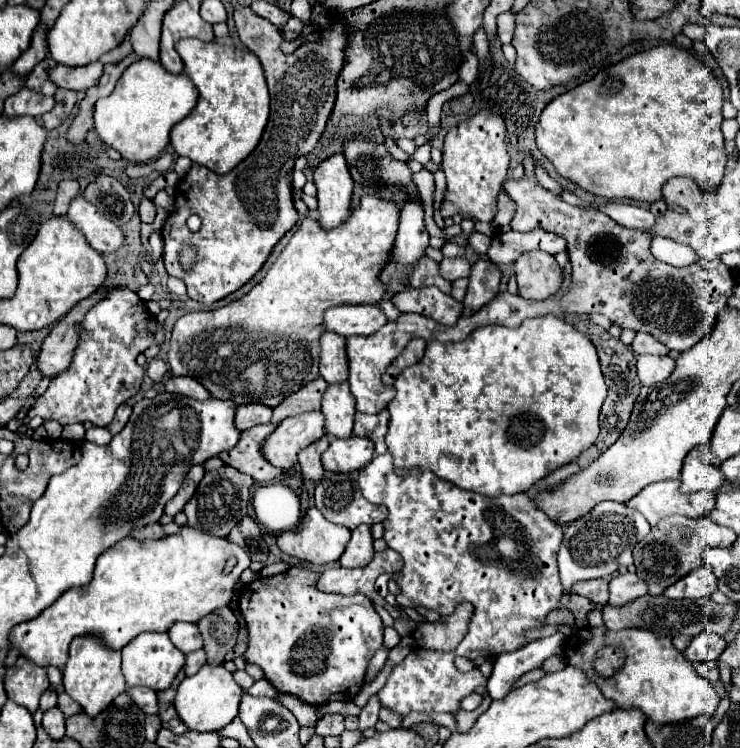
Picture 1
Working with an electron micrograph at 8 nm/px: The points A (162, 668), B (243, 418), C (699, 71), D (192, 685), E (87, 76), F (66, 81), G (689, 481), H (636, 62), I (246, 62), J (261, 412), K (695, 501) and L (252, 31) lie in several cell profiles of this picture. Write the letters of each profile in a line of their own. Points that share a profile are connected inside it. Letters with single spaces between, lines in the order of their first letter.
A
B J
C H
D
E F
G
I
K
L

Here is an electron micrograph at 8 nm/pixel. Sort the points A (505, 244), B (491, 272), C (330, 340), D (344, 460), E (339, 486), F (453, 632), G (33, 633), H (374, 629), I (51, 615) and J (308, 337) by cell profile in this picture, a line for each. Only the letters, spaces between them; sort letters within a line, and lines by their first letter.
A
B
C
D
E
F
G I
H
J

